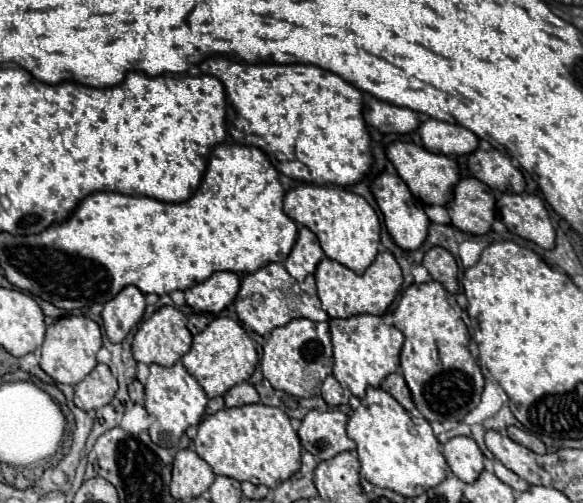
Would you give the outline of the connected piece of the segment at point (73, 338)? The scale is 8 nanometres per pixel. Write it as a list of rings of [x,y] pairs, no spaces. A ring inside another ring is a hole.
[[[66,316],[58,318],[54,324],[48,326],[44,344],[42,344],[42,358],[40,358],[40,368],[54,378],[56,382],[62,384],[78,384],[82,382],[92,368],[98,364],[96,362],[96,352],[102,346],[102,332],[100,326],[86,316]]]

